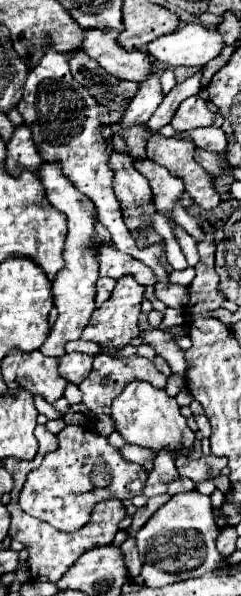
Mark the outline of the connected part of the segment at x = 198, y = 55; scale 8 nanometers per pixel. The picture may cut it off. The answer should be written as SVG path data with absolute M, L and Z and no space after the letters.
M193 22L181 24L175 32L159 36L147 44L147 52L167 66L205 66L225 46L223 34L213 28L197 26Z

